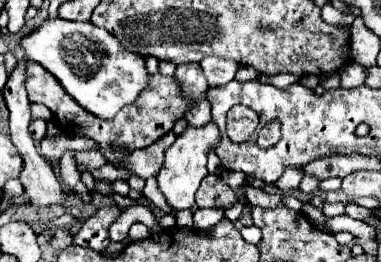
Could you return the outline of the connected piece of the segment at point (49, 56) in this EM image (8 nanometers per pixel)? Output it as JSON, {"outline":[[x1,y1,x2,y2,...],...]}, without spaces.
{"outline":[[61,17,45,19,37,29,19,41,27,59,43,65,57,77,63,89,87,111,101,119,111,119,117,111,131,103,149,81,145,59,127,51,111,33,95,27,91,21,75,23]]}

